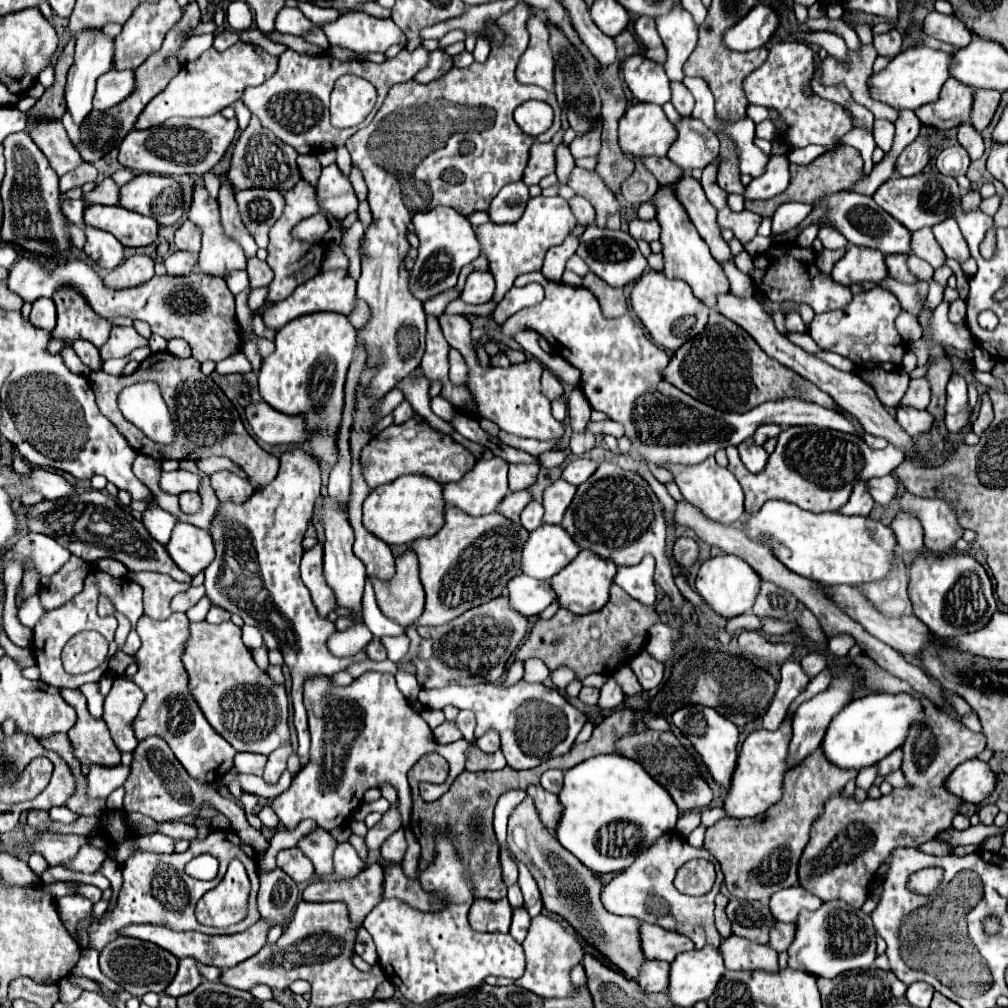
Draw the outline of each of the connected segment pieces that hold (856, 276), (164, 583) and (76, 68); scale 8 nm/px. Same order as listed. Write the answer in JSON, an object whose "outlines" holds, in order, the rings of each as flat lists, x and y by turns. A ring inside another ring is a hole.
{"outlines":[[[850,245,846,255,834,265,832,279,840,285,852,285,852,283,878,283,888,277,888,269,884,263,884,255,880,251,868,249,868,247,854,247]],[[132,573,132,579,144,587,144,615,162,621,172,615,170,601,176,593,186,591,186,583,170,579,162,573]],[[84,29,76,35,76,53,74,53,74,63,68,71,68,83,66,83,66,105,68,111,72,113,76,125,86,119,86,115,92,111,92,97,94,97,94,83,96,79,110,71,114,67,114,39,106,37,102,29]]]}

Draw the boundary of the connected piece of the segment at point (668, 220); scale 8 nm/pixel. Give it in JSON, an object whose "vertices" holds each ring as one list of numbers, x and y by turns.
{"vertices":[[658,185,658,191,652,199,654,207,656,207,656,219,662,227,662,235,660,235,660,243,662,243,662,255,664,255,664,275,668,277,676,277,676,279,684,279,694,295,706,303,708,307,716,307,716,295,720,293,728,293,730,291,730,283,720,267,720,263,710,255,704,239,700,239,696,227,692,225,686,209,682,207,682,203,678,201,678,197,674,197,674,187,672,185]]}

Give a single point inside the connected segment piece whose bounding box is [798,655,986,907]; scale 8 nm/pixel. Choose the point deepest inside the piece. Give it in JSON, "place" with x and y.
{"place":[849,841]}

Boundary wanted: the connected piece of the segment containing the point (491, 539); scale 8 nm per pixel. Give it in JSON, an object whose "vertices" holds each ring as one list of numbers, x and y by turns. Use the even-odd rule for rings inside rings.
{"vertices":[[448,507,444,511,444,519,444,527,434,537,410,543,412,551,418,555,420,581,426,591,426,607,424,613,412,623,414,629,420,625,436,627,450,623,464,611,500,597,506,583,520,573,520,551,528,535,520,523,512,523,498,513,470,517,456,507],[478,539,480,547,472,547]]}

